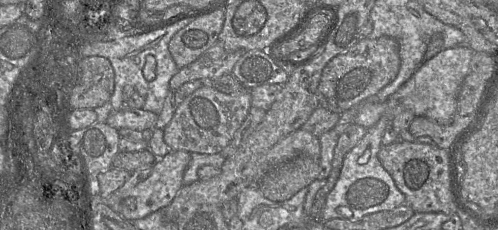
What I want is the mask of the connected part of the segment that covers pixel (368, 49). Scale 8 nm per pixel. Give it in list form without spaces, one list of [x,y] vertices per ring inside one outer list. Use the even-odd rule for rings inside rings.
[[[391,37],[362,39],[346,53],[335,56],[324,67],[317,87],[318,106],[342,114],[391,83],[400,68],[399,45]]]

